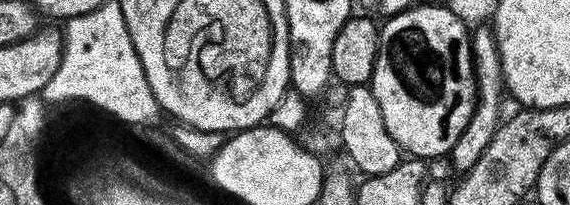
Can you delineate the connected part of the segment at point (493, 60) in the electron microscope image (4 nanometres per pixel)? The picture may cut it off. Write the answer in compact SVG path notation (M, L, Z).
M475 28L470 34L470 50L474 56L474 82L478 88L478 103L474 106L472 119L468 119L468 127L464 127L460 139L456 139L456 143L449 151L453 168L462 175L467 173L483 154L504 117L501 109L502 97L504 98L502 64L493 28Z

